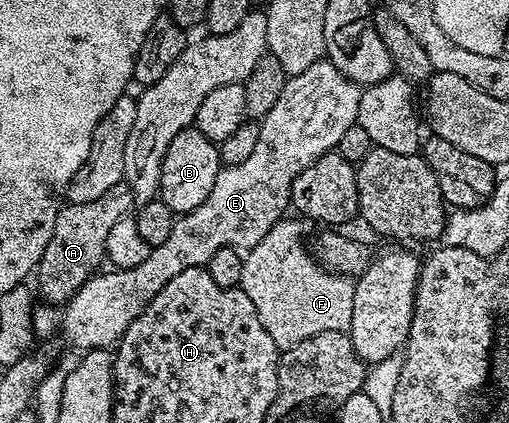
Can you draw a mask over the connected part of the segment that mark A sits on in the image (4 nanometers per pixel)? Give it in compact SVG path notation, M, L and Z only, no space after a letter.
M127 181L114 183L98 199L90 203L65 204L54 219L54 235L46 243L46 251L34 270L34 282L40 292L39 300L57 307L63 306L101 268L106 261L106 239L114 223L129 216L134 209L134 198Z

